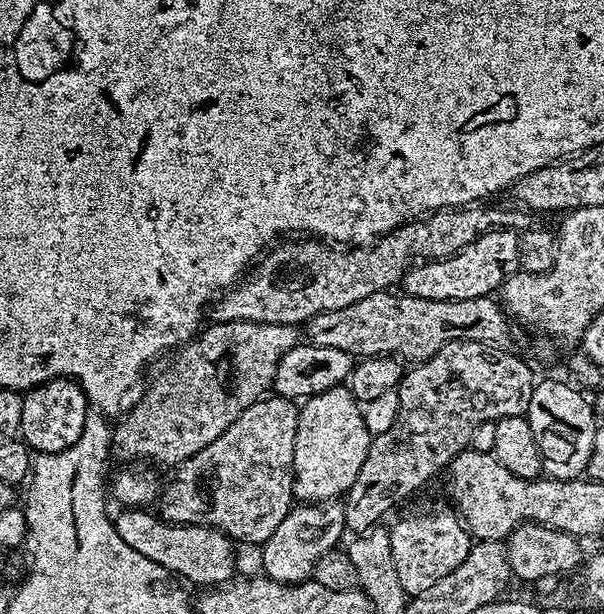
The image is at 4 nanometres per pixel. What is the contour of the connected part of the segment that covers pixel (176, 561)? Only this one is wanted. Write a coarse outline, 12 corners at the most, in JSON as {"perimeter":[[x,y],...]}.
{"perimeter":[[145,508],[116,513],[119,538],[182,581],[234,579],[229,537],[169,524]]}

